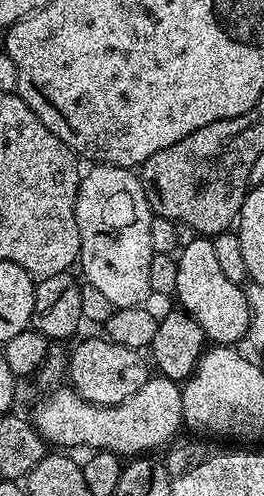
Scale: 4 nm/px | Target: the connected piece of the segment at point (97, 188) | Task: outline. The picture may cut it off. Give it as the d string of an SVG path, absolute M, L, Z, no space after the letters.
M116 165L90 166L91 170L82 174L75 214L79 228L79 259L78 268L83 268L85 281L93 284L109 299L115 309L128 309L134 305L142 306L146 297L152 296L149 283L149 265L155 252L153 243L149 243L149 223L152 219L151 204L145 195L138 172L122 169Z

